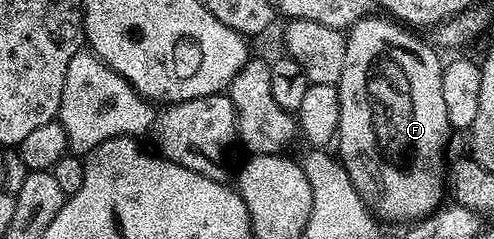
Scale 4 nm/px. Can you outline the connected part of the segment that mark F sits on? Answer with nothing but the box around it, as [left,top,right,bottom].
[337,16,453,223]

